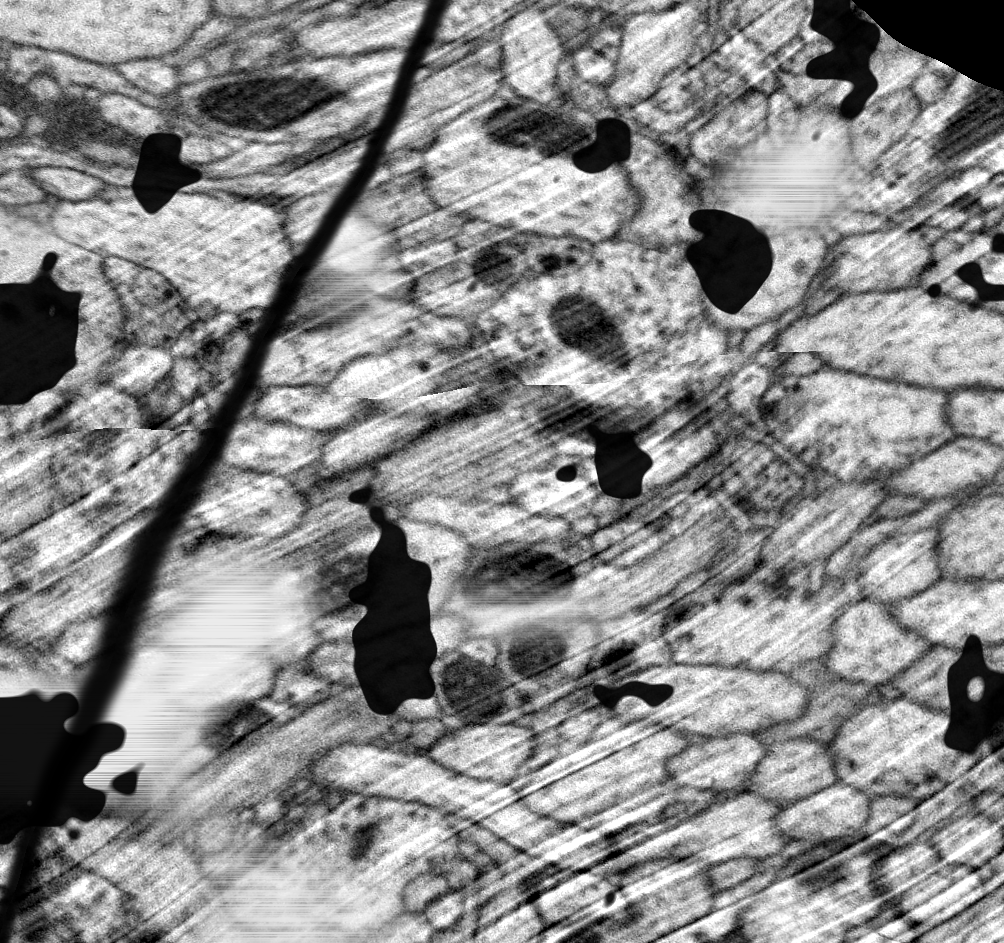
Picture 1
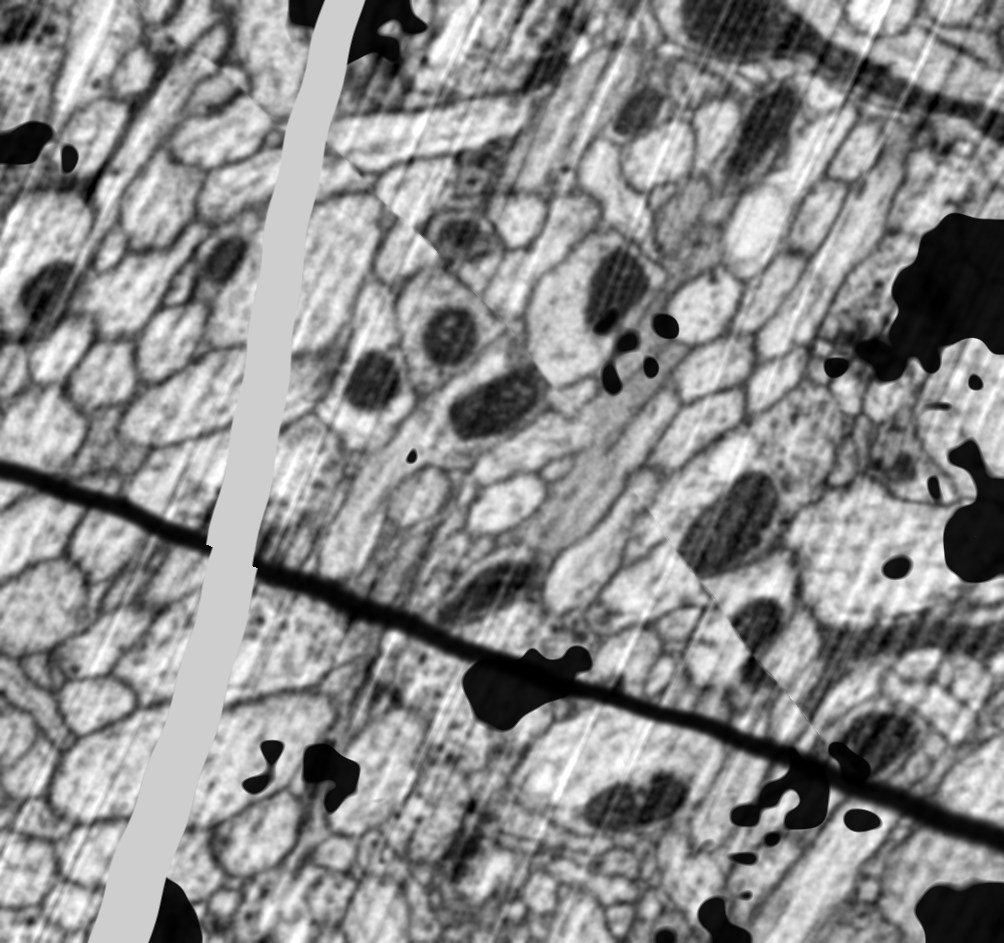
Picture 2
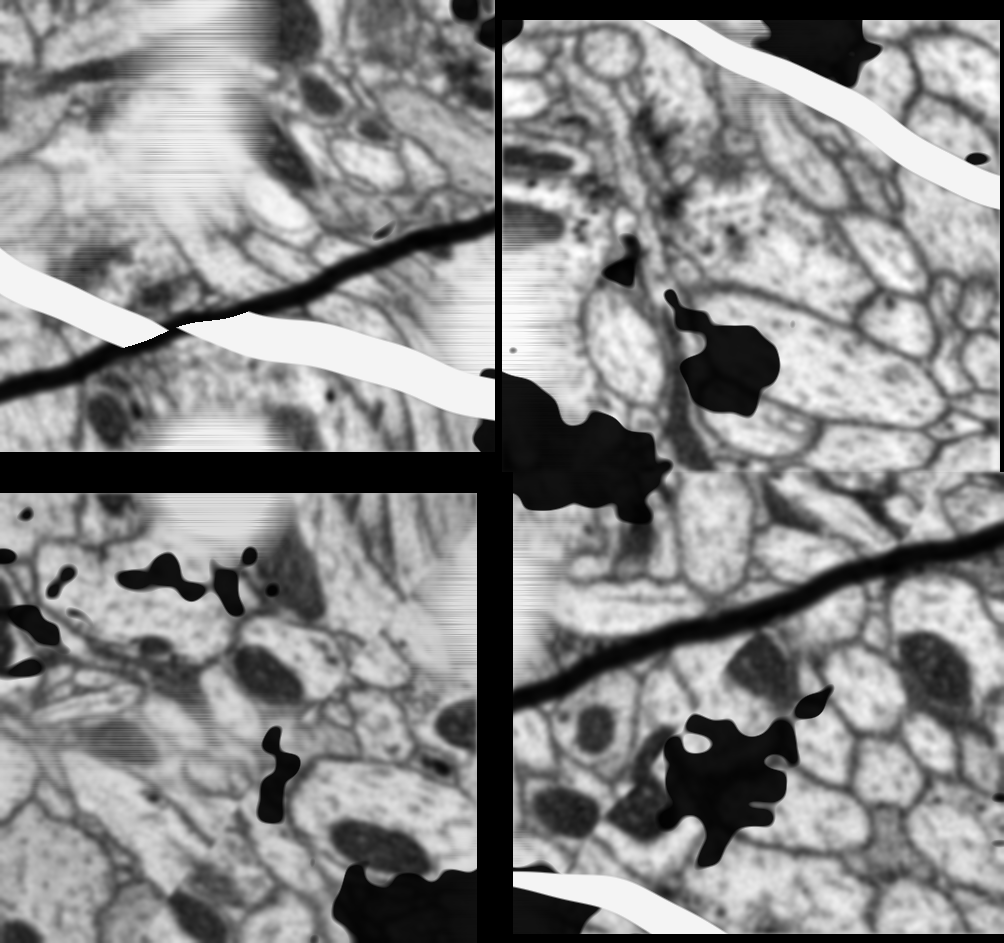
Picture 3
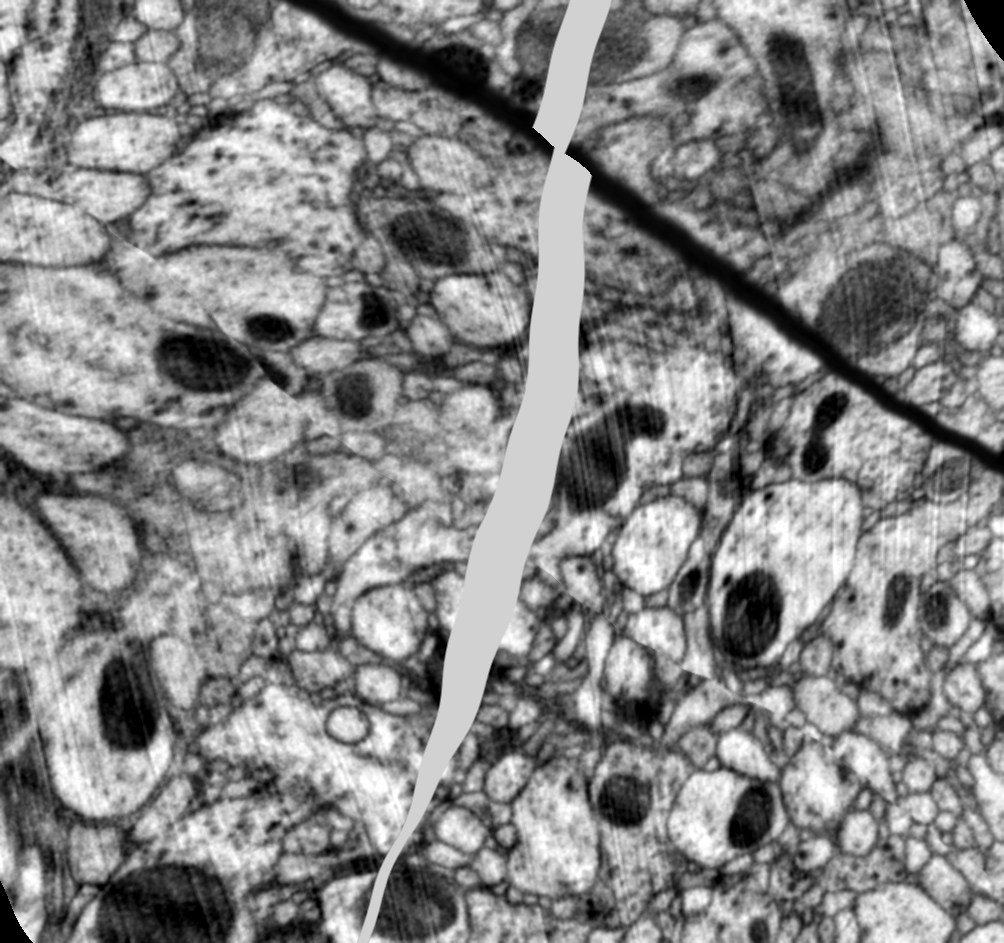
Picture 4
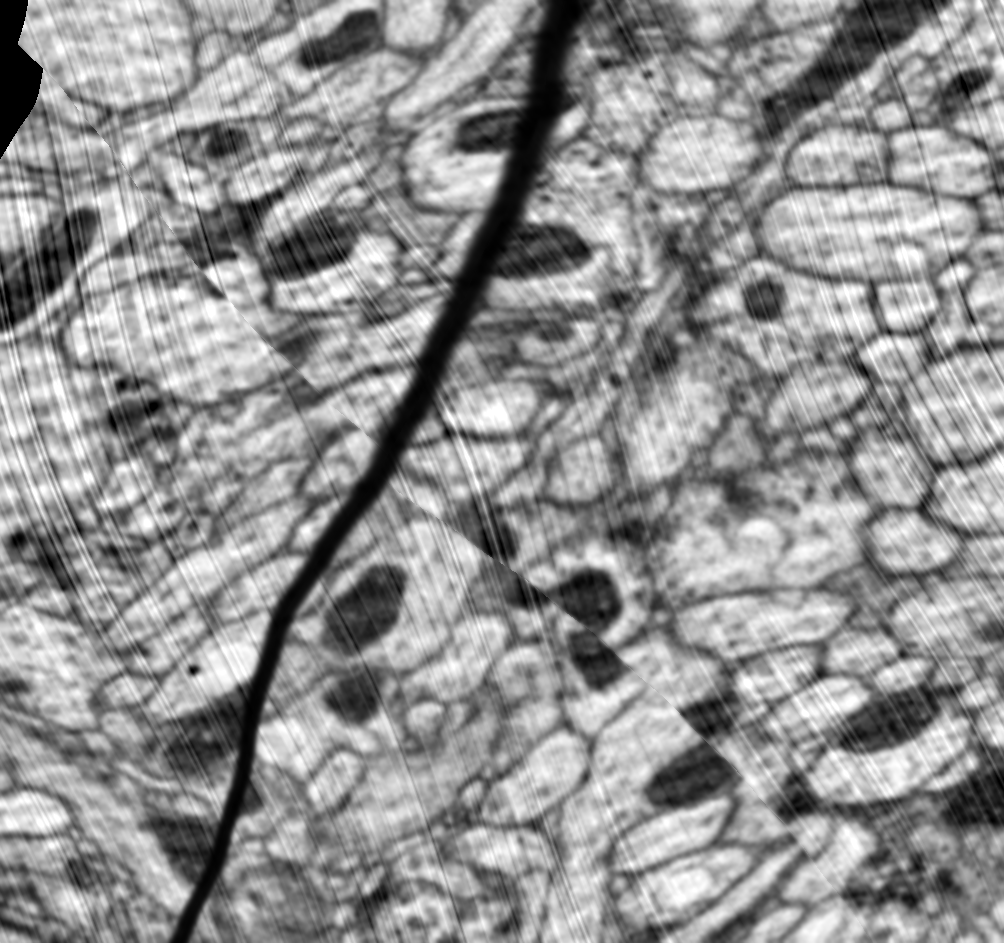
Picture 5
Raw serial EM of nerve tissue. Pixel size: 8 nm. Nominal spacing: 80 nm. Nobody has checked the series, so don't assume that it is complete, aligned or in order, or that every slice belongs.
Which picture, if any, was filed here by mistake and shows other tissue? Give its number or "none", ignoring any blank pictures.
4

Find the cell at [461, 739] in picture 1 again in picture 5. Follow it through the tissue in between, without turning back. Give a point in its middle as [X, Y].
[538, 781]

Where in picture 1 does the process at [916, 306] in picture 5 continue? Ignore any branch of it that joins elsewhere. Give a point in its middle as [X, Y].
[999, 418]

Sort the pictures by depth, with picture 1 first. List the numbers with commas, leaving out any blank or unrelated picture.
1, 2, 3, 5

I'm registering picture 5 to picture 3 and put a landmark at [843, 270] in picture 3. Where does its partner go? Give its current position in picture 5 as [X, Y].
[844, 331]

